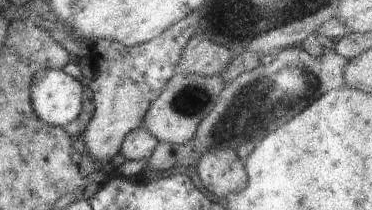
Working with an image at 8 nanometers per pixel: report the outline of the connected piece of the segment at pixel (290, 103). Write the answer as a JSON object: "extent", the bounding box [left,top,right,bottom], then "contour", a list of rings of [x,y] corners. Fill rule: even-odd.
{"extent":[142,47,349,175],"contour":[[[301,47],[286,48],[275,53],[271,63],[259,63],[259,55],[251,55],[251,71],[245,71],[224,85],[224,89],[217,95],[213,108],[209,114],[199,123],[195,136],[183,144],[166,144],[158,142],[153,154],[149,156],[147,166],[142,170],[142,175],[149,174],[154,170],[166,171],[169,169],[179,169],[180,167],[196,167],[200,156],[211,149],[235,150],[241,143],[246,143],[252,136],[261,140],[263,135],[268,134],[268,129],[274,131],[279,127],[279,123],[287,123],[289,119],[295,117],[295,113],[303,111],[303,107],[310,105],[314,100],[325,94],[325,91],[334,88],[343,88],[344,68],[349,60],[339,56],[334,51],[324,54],[320,58],[309,56]]]}

